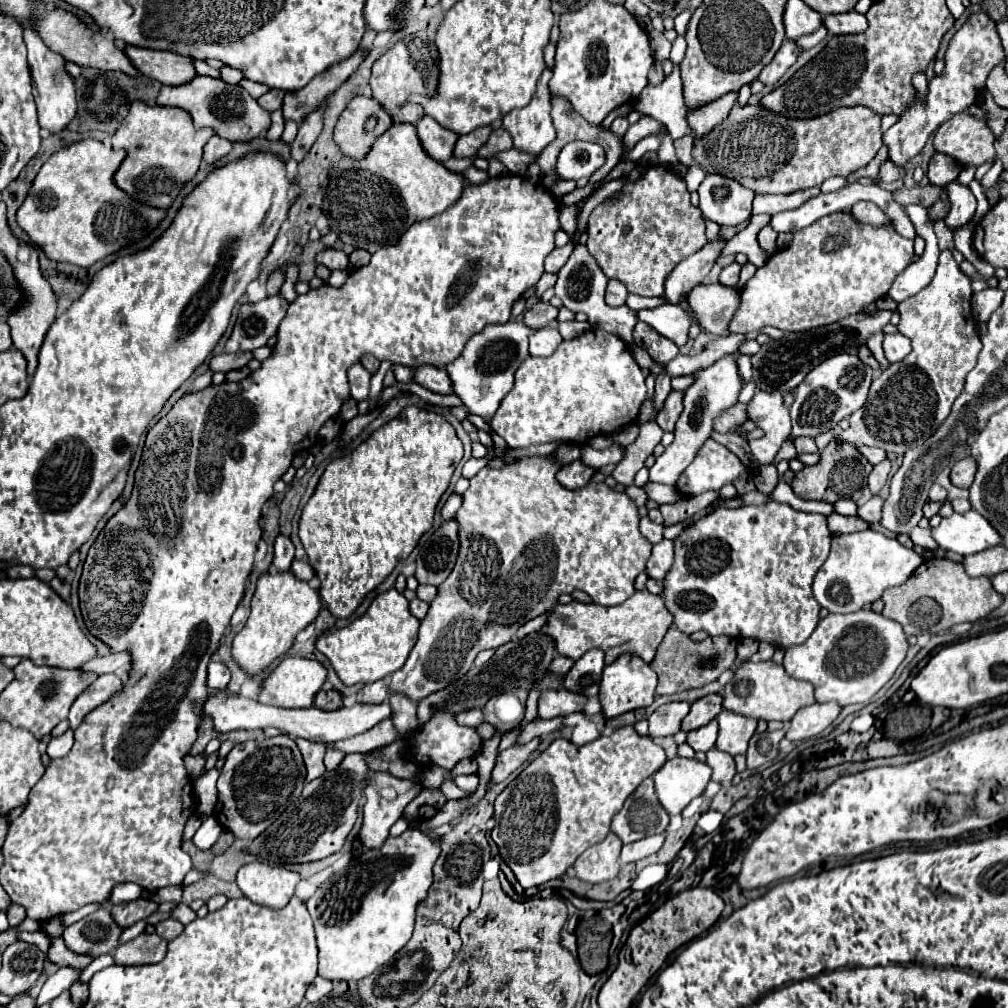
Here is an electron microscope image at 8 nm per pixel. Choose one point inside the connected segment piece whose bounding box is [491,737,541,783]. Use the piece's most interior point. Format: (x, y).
(507, 761)

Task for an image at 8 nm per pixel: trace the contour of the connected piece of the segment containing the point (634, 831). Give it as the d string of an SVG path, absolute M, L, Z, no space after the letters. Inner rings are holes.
M649 777L635 789L635 793L625 801L623 809L613 817L611 831L623 843L633 843L647 835L665 833L667 825L669 815L659 803L653 789L653 779Z

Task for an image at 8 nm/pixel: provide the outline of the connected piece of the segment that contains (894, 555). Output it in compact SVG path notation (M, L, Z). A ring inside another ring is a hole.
M867 529L867 531L859 531L859 533L833 535L831 553L813 579L813 595L815 595L817 603L821 607L825 607L829 613L853 613L853 611L859 611L863 605L877 601L885 589L903 585L921 563L923 563L923 557L915 549L909 549L909 547L901 545L895 537L887 537L879 531Z

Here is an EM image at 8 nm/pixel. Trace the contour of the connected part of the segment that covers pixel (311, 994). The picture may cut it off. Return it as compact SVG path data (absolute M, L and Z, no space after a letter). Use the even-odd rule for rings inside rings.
M315 977L315 981L309 985L305 997L307 997L307 1001L319 1001L327 993L331 993L331 989L333 989L333 983L331 981L327 981L323 977Z

